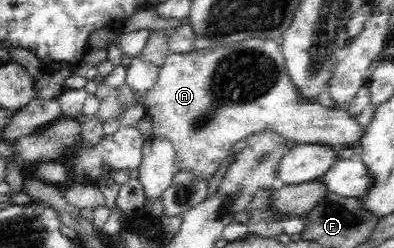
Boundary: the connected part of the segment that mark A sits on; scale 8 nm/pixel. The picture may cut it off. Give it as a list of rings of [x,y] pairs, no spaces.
[[[257,37],[237,44],[222,44],[206,51],[173,53],[164,59],[156,83],[146,93],[143,108],[152,117],[153,135],[169,139],[174,146],[175,171],[193,171],[203,177],[216,173],[220,163],[231,153],[232,146],[248,136],[270,131],[297,144],[322,144],[338,149],[349,144],[356,156],[361,153],[361,137],[365,130],[356,117],[346,110],[324,107],[312,98],[304,98],[286,70],[281,46],[272,39]]]

